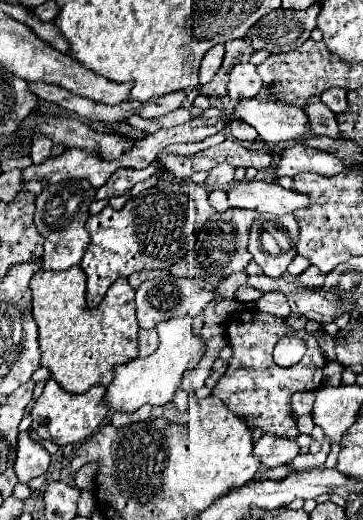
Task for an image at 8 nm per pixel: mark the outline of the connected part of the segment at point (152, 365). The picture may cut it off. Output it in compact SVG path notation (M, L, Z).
M171 318L167 322L159 322L159 326L155 326L161 330L161 342L157 346L157 350L147 356L147 358L135 358L127 364L115 366L115 378L113 382L107 386L105 392L105 404L109 406L109 410L115 412L135 412L137 408L151 404L151 406L165 406L173 400L175 390L181 386L183 374L189 368L195 368L201 360L201 338L199 334L195 334L191 330L189 318Z

